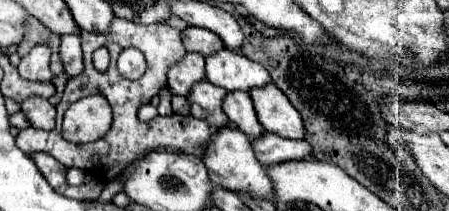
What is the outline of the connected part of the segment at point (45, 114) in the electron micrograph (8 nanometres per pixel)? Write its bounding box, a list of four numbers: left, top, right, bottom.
[21,98,55,130]

